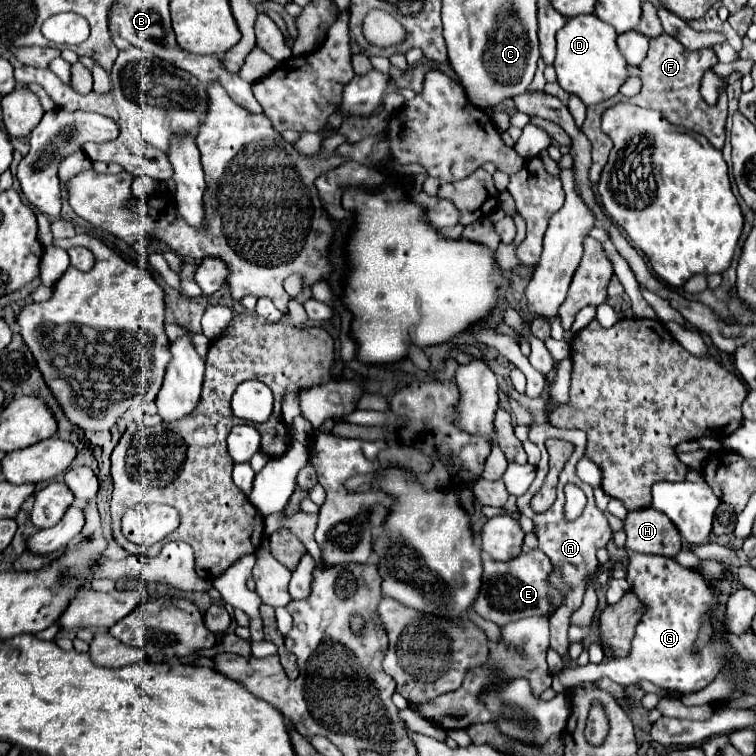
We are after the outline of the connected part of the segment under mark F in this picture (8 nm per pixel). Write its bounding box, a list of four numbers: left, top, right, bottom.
[627,33,727,149]

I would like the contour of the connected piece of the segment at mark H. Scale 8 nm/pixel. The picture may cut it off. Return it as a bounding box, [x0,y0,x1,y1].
[625,507,681,557]

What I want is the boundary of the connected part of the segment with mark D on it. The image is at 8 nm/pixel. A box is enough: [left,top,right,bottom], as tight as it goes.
[553,15,629,105]

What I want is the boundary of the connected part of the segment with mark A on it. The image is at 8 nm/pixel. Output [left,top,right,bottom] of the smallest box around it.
[517,423,613,655]

